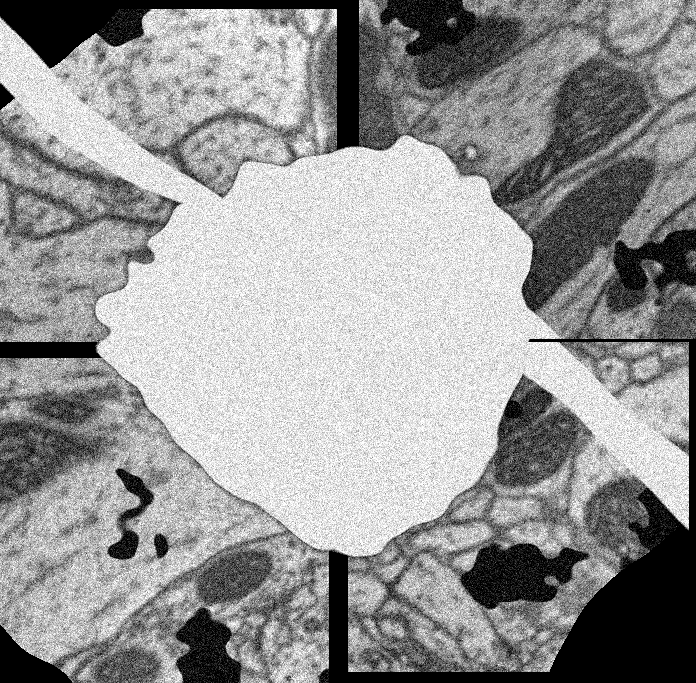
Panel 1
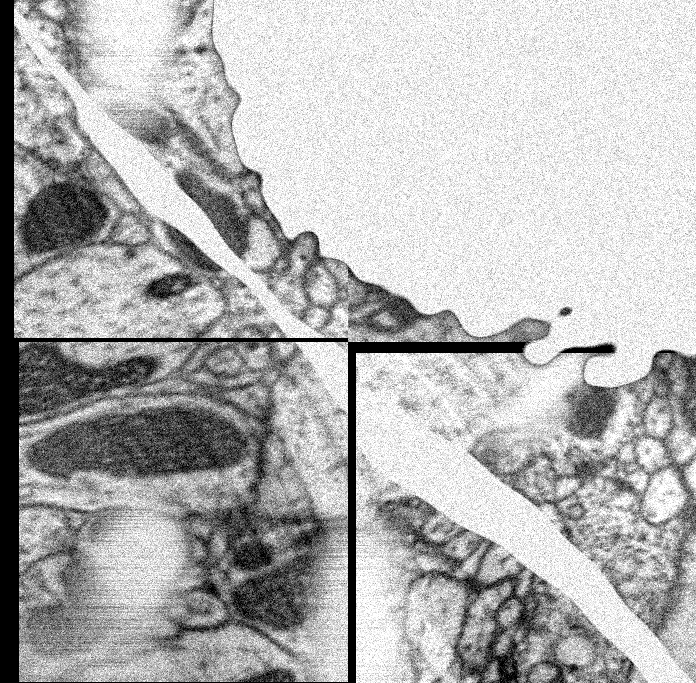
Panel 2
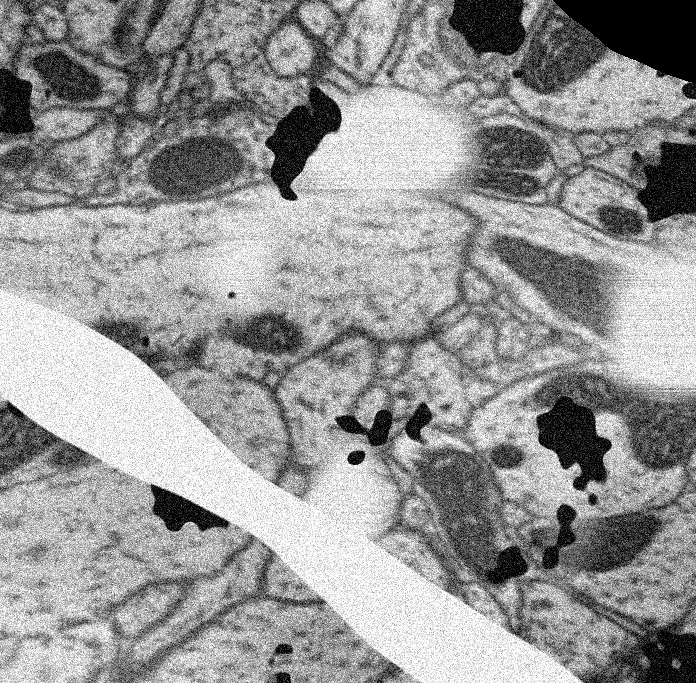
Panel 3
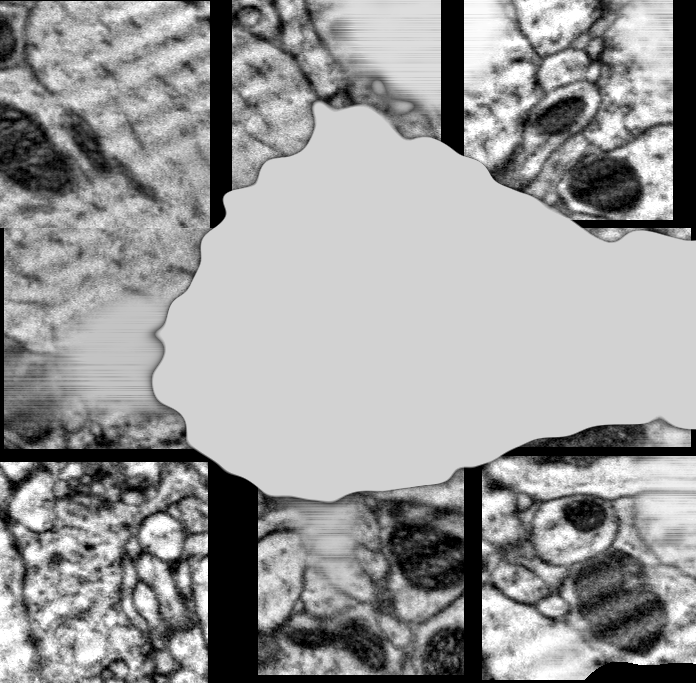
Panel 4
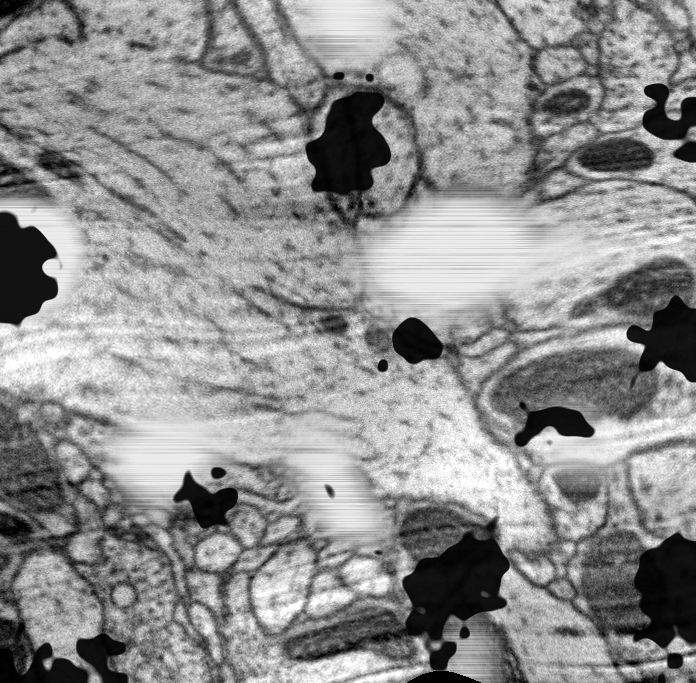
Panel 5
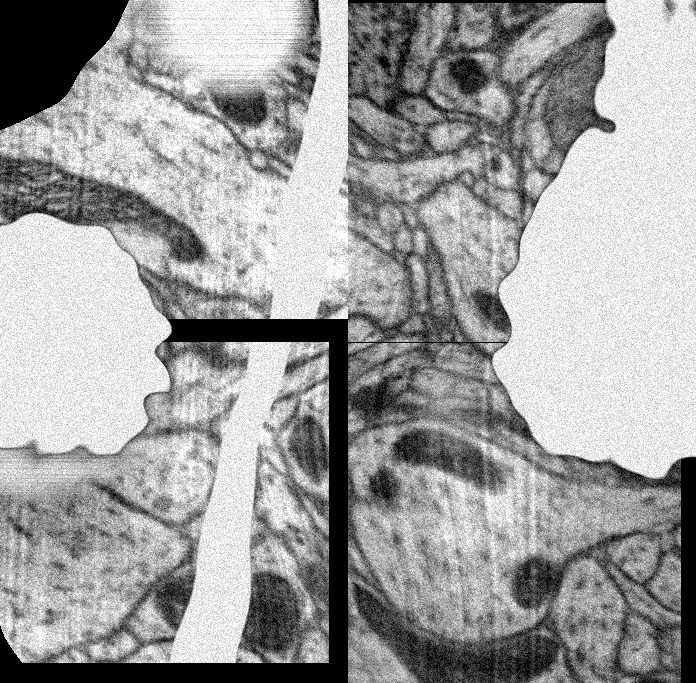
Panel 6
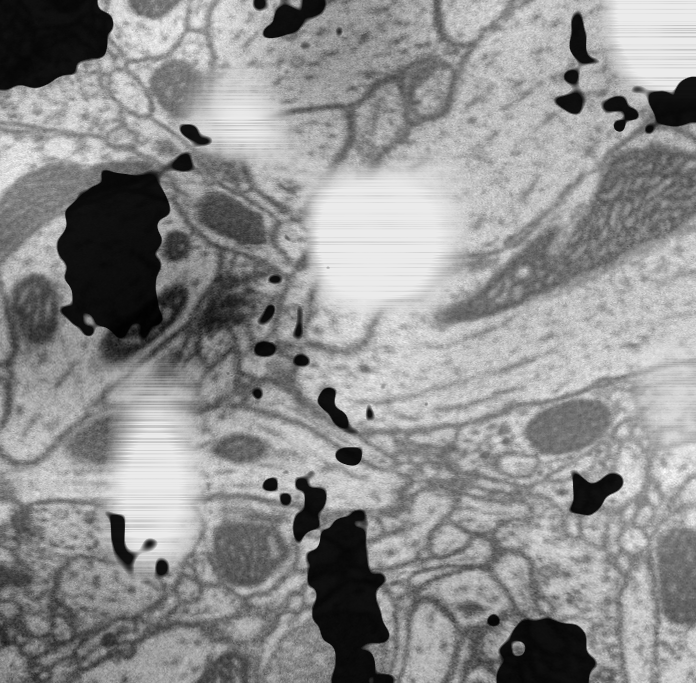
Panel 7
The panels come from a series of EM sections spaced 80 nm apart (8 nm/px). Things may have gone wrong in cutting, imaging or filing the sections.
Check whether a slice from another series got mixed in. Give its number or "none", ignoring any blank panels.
none

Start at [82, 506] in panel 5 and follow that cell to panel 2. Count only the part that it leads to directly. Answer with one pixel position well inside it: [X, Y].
[665, 498]

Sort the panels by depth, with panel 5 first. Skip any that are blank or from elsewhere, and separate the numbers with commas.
5, 4, 2, 1, 3, 7, 6

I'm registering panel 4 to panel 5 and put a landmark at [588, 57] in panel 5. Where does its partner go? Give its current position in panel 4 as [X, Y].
[597, 54]

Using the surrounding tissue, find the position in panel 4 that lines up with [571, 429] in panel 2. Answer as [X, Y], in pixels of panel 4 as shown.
[164, 429]

